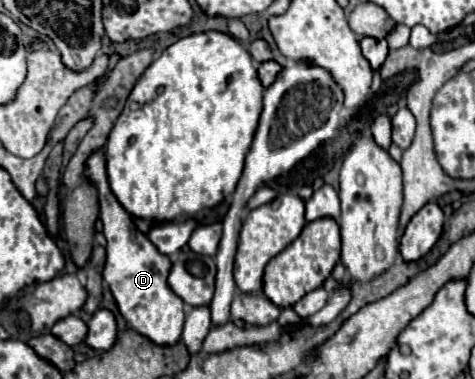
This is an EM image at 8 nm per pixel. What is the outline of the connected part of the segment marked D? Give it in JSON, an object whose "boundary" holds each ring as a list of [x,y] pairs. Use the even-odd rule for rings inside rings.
{"boundary":[[[98,149],[88,157],[84,177],[98,191],[100,219],[104,225],[104,237],[108,241],[106,265],[102,275],[106,277],[106,283],[110,287],[110,293],[114,295],[120,315],[134,327],[134,331],[148,337],[156,345],[176,345],[184,327],[184,309],[182,309],[184,303],[178,295],[172,293],[172,289],[166,283],[166,277],[172,265],[170,259],[158,253],[152,241],[142,231],[138,231],[130,213],[122,209],[122,205],[110,191],[108,177],[106,177],[106,159],[102,155],[102,149]]]}

